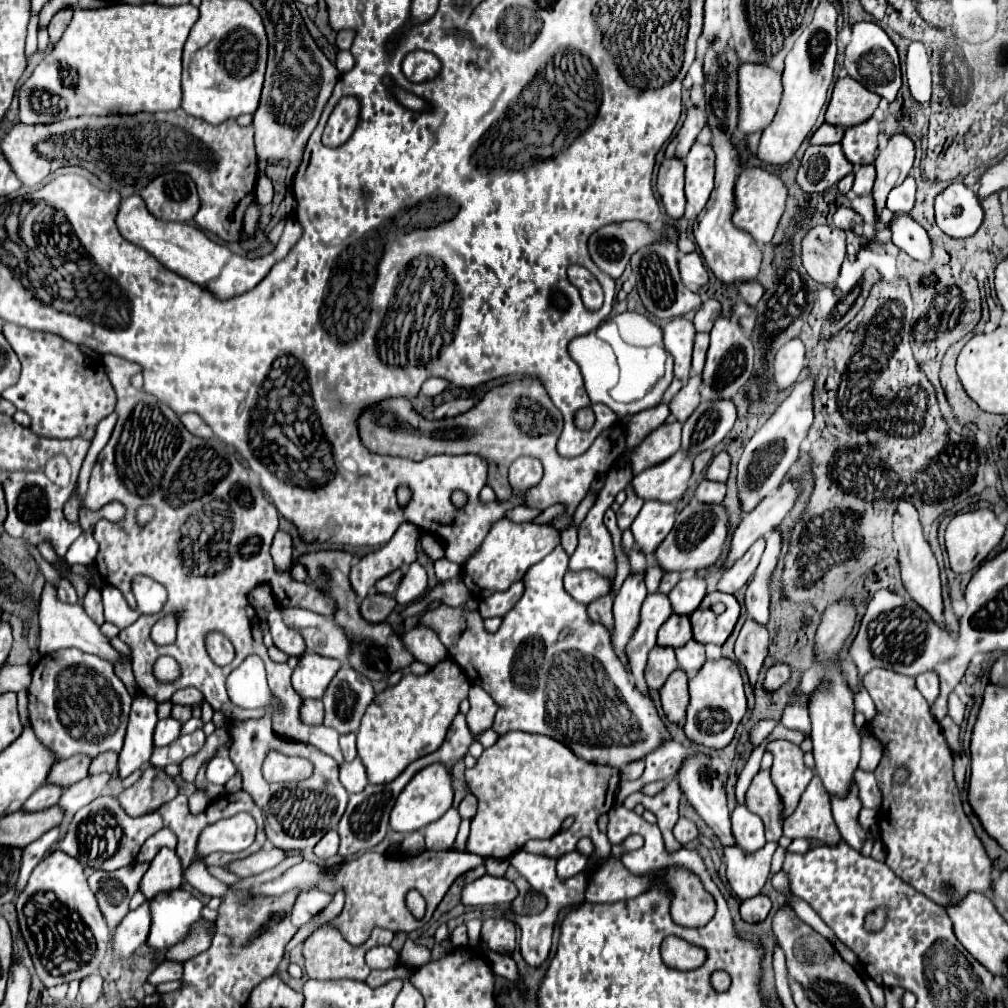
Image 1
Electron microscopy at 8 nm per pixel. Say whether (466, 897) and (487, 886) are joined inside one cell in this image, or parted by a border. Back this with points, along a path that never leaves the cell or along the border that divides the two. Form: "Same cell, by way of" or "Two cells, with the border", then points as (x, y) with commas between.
Same cell, by way of (476, 894)

